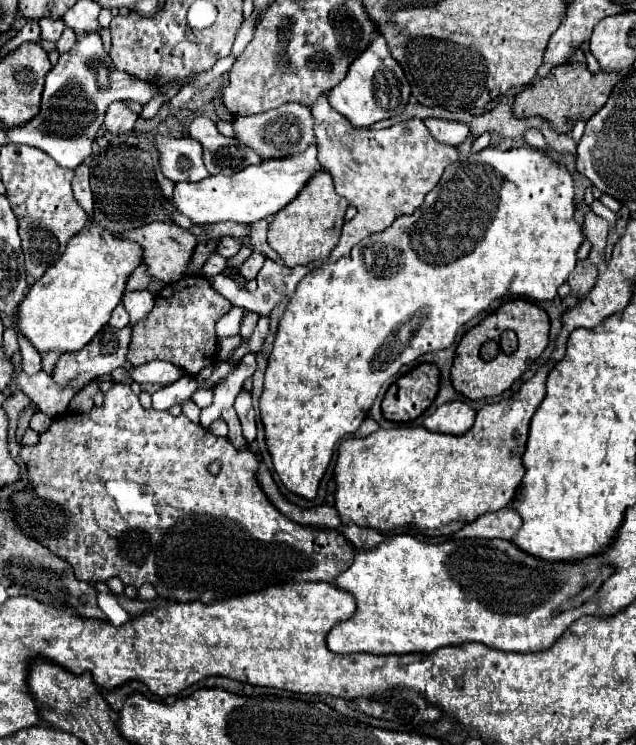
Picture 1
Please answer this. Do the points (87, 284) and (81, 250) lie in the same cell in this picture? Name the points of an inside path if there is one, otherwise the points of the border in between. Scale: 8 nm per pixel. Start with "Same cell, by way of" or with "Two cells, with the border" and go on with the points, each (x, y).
Same cell, by way of (86, 267)

